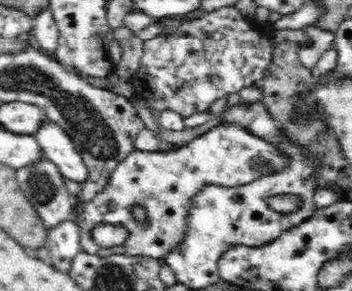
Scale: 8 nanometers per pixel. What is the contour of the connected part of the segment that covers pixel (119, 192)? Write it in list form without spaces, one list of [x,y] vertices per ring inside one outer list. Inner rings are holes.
[[[221,122],[206,133],[194,138],[186,145],[171,151],[143,152],[135,149],[122,163],[116,166],[107,182],[106,189],[98,192],[90,203],[85,203],[82,210],[83,222],[79,224],[81,247],[84,252],[99,257],[112,255],[145,256],[153,259],[164,258],[179,249],[189,234],[188,214],[193,206],[194,196],[206,186],[233,188],[251,184],[263,174],[271,174],[280,167],[287,168],[289,160],[277,150],[277,146],[266,142],[264,137],[249,132],[242,124]],[[135,210],[142,210],[142,217],[137,217]],[[97,226],[119,226],[128,231],[128,238],[120,246],[99,247],[95,243],[93,232]]]

